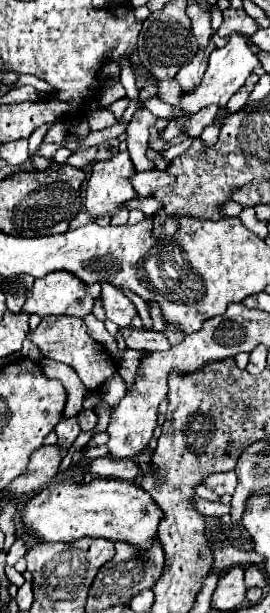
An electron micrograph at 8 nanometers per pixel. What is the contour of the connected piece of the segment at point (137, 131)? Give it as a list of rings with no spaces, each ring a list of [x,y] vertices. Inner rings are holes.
[[[140,108],[134,118],[128,124],[128,154],[130,160],[134,164],[134,170],[150,170],[154,166],[152,160],[146,158],[146,150],[148,150],[148,128],[156,122],[156,116],[144,108]]]

